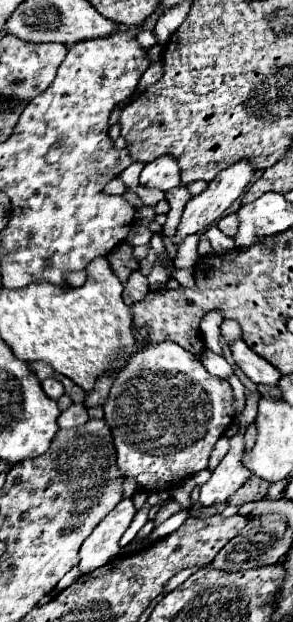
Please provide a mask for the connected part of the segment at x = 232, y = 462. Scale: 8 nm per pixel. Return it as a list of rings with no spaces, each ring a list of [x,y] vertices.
[[[241,429],[237,435],[229,439],[231,445],[227,455],[223,457],[211,479],[201,487],[199,503],[203,507],[225,503],[229,495],[233,495],[251,477],[251,471],[243,465],[243,435],[245,429]]]

